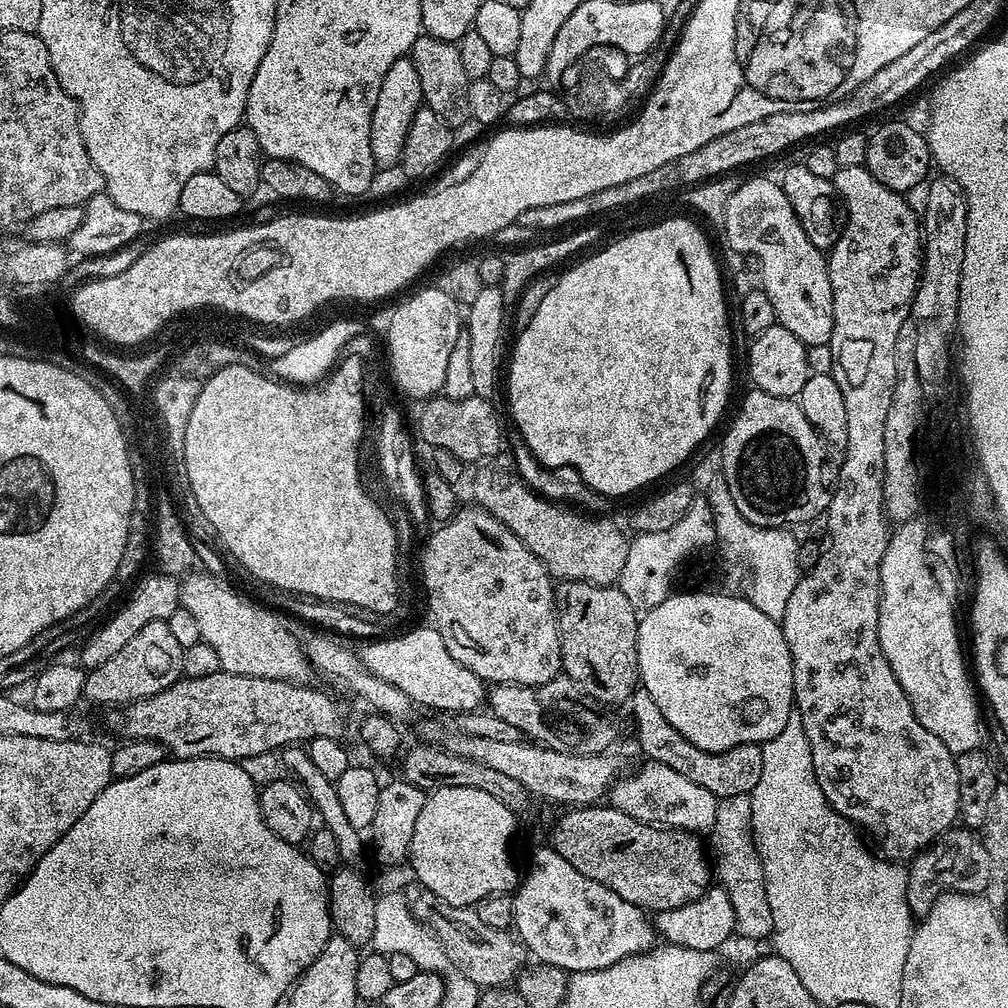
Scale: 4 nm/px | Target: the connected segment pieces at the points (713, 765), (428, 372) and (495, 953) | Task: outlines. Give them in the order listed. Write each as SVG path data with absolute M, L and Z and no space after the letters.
M642 686L633 692L630 707L632 707L632 720L636 723L636 740L640 743L641 750L648 755L645 757L649 761L670 766L670 770L678 770L682 778L690 778L690 782L710 790L710 794L714 794L717 798L751 794L754 786L758 786L758 778L762 778L761 745L743 744L725 752L702 750L694 746L694 742L678 734L678 730L674 730L670 722L666 722L654 698L650 698L650 694Z
M439 286L414 293L393 314L388 324L388 364L402 395L423 402L431 400L443 389L446 366L450 366L450 354L454 354L454 346L461 334L461 305Z
M419 884L405 890L404 897L417 920L427 925L438 938L451 969L462 973L481 988L503 987L511 983L527 965L528 951L519 937L507 929L497 930L484 925L475 907L458 907L443 902Z

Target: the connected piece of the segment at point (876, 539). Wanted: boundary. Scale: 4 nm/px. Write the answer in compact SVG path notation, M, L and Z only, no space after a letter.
M846 166L845 168L839 168L834 177L834 183L836 185L837 197L842 201L842 208L848 211L848 221L843 221L842 231L837 235L830 251L826 256L826 263L828 266L828 273L830 274L830 286L832 287L832 309L834 310L834 326L832 327L832 338L831 343L834 345L836 354L836 368L838 369L838 376L840 379L840 389L842 390L842 398L846 398L846 430L848 431L848 445L845 446L842 453L842 459L844 461L840 464L840 473L836 476L836 484L834 480L834 487L831 489L832 501L828 504L828 510L826 513L826 521L828 520L828 548L826 544L826 555L823 557L821 563L815 564L814 567L808 572L803 573L800 577L800 581L794 586L794 590L790 594L790 600L786 602L786 608L784 610L784 618L782 621L782 627L784 629L784 637L786 638L786 646L790 646L790 658L792 659L792 665L794 666L794 694L796 699L794 701L795 711L799 712L802 718L802 726L806 730L806 738L810 742L810 750L812 751L812 761L814 762L814 774L816 775L816 781L818 786L822 790L822 794L826 794L829 804L832 805L838 814L845 816L847 820L851 820L853 824L859 826L865 833L872 832L874 839L880 843L879 851L883 853L887 859L893 862L908 862L911 861L912 857L916 855L917 852L921 852L924 848L927 848L929 844L932 844L939 838L944 832L948 831L949 828L953 827L957 823L958 817L960 815L960 799L958 798L958 770L956 769L956 756L950 751L946 746L942 746L942 742L938 742L938 738L934 738L934 734L930 734L930 730L926 730L926 726L922 726L918 722L918 718L914 714L914 710L910 706L910 702L906 698L906 694L902 690L902 686L896 678L894 678L894 672L890 670L890 664L886 662L886 658L882 654L880 649L880 643L878 642L878 610L880 609L880 563L882 562L882 554L886 554L886 546L888 545L888 538L890 535L890 521L884 511L884 435L886 434L886 414L890 414L890 402L894 398L894 386L896 385L896 343L900 337L900 331L902 326L906 322L908 317L908 312L912 309L912 299L916 297L916 287L920 284L920 269L922 267L922 220L916 212L907 204L905 197L898 192L892 192L886 187L882 182L878 182L874 177L868 173L867 167L864 166Z

